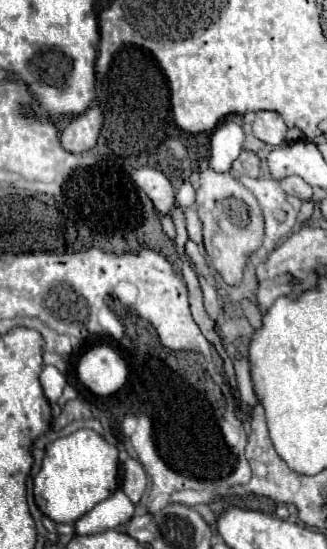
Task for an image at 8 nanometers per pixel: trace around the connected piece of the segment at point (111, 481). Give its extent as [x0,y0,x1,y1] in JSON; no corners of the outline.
[34,429,118,523]

